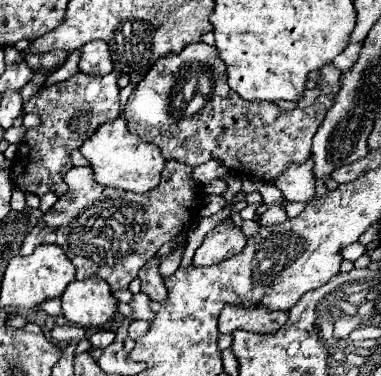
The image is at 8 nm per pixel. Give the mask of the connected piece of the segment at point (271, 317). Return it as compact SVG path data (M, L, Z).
M230 306L222 310L218 330L232 334L234 330L246 330L256 334L274 334L288 320L288 312L264 312L264 308L240 308Z

